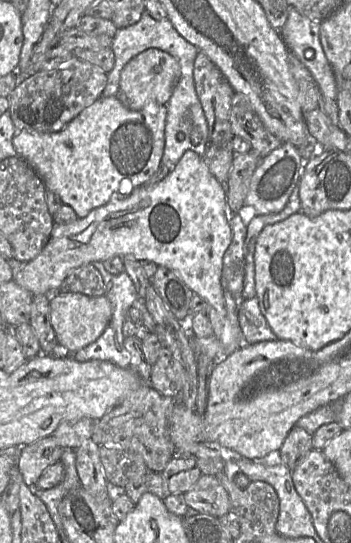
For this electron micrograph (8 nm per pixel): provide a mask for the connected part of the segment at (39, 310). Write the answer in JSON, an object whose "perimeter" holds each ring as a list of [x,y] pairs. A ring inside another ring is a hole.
{"perimeter":[[[33,295],[29,323],[38,338],[42,354],[68,357],[71,352],[59,345],[51,325],[49,302],[47,295]]]}

